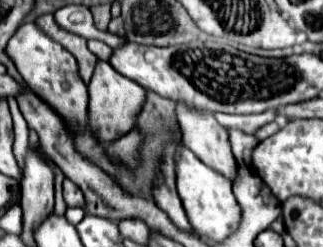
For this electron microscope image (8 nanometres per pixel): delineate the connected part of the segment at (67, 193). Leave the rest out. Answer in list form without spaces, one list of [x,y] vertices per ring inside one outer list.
[[[69,179],[63,181],[63,197],[65,197],[67,207],[85,207],[85,197],[83,197],[81,189],[75,183],[71,183]]]

